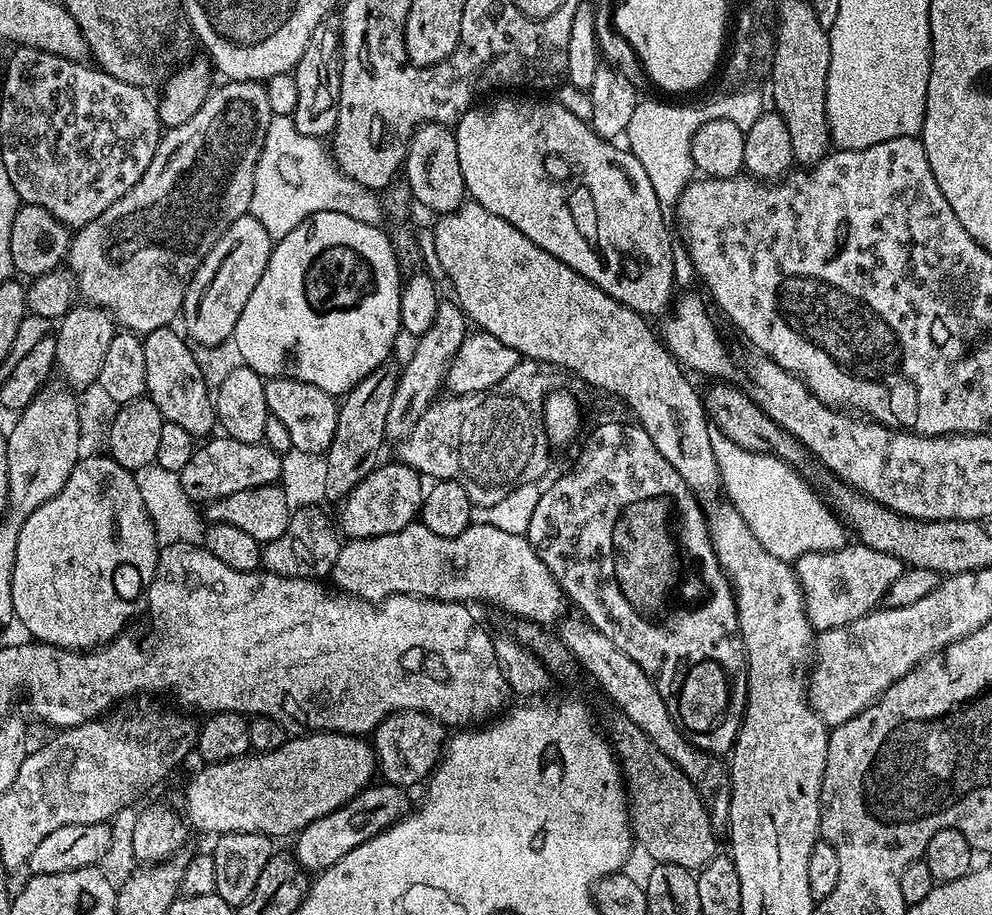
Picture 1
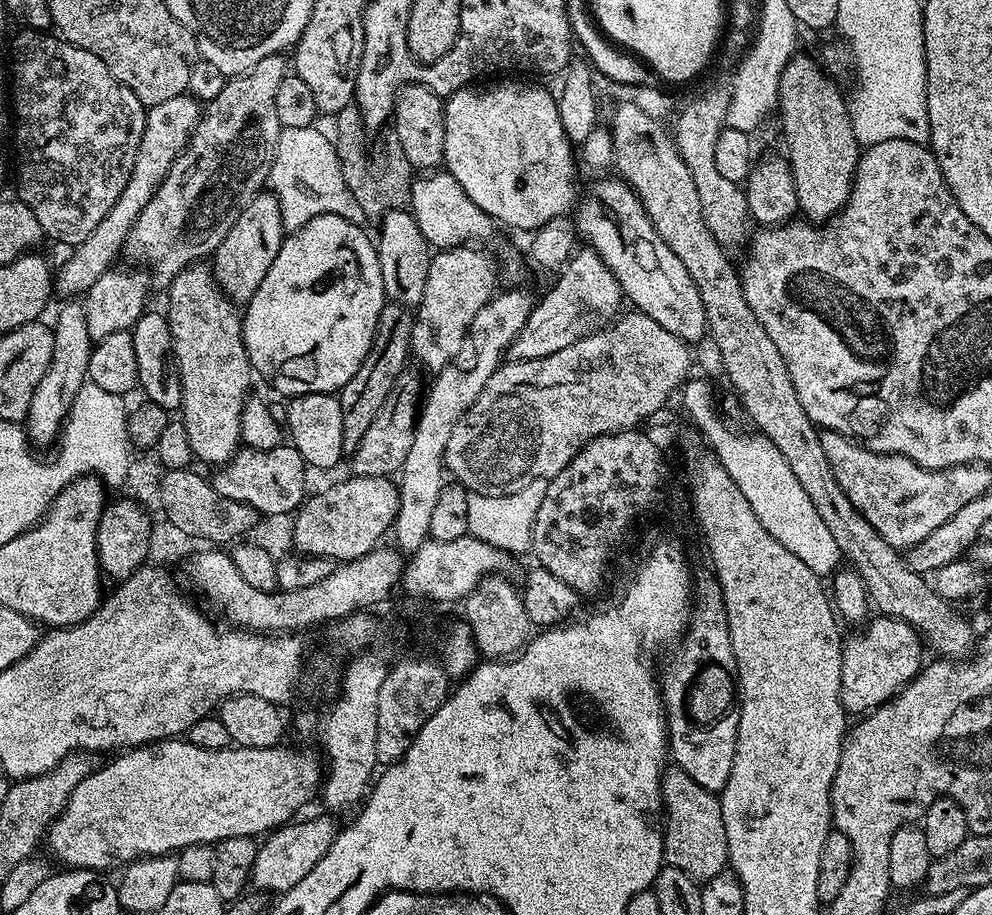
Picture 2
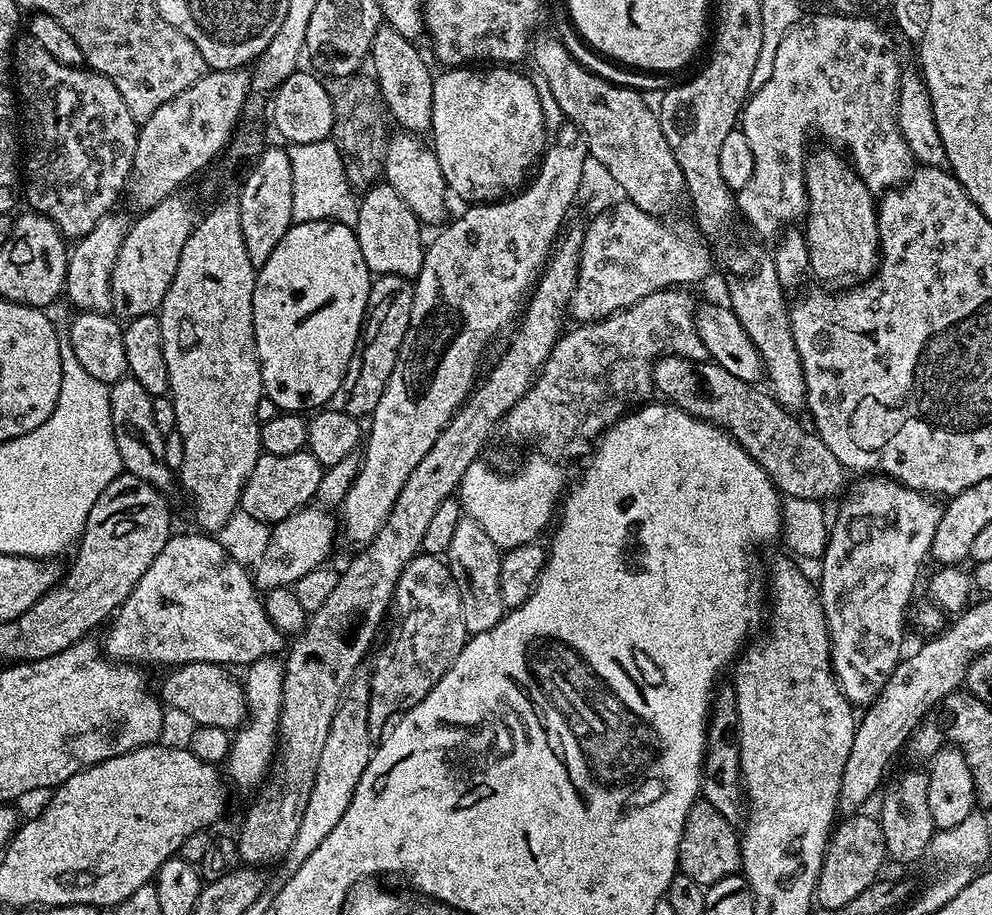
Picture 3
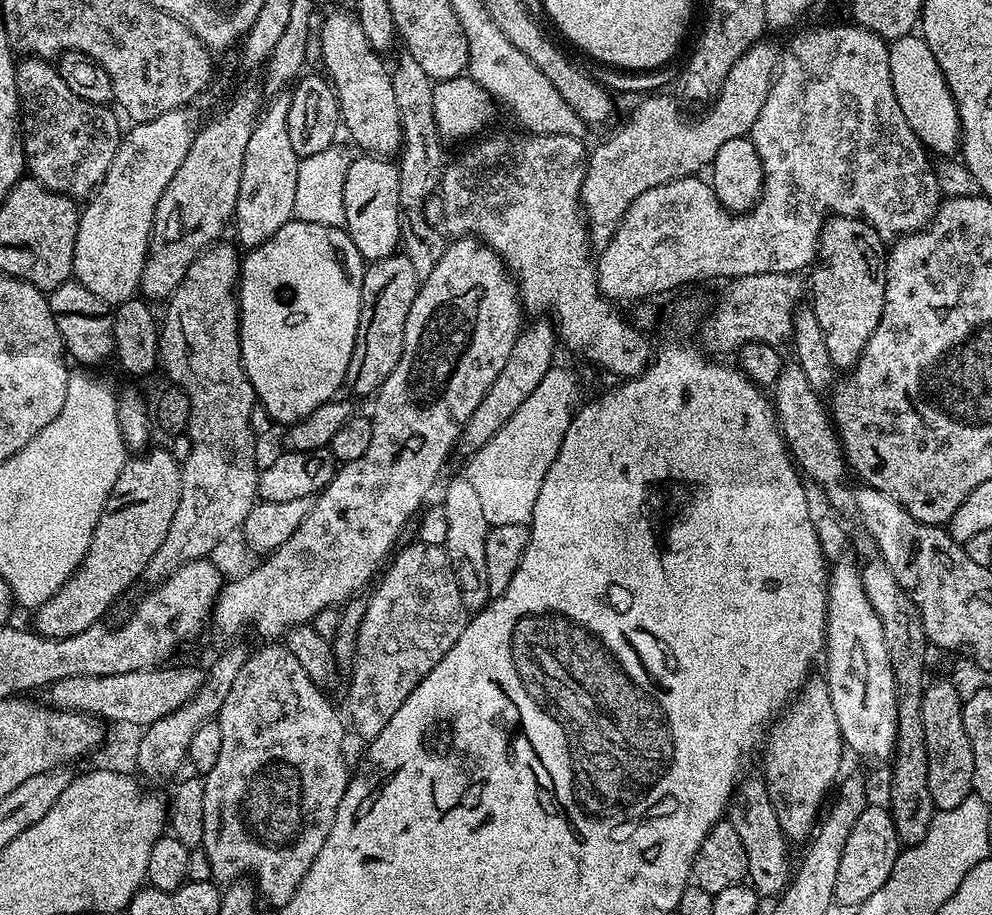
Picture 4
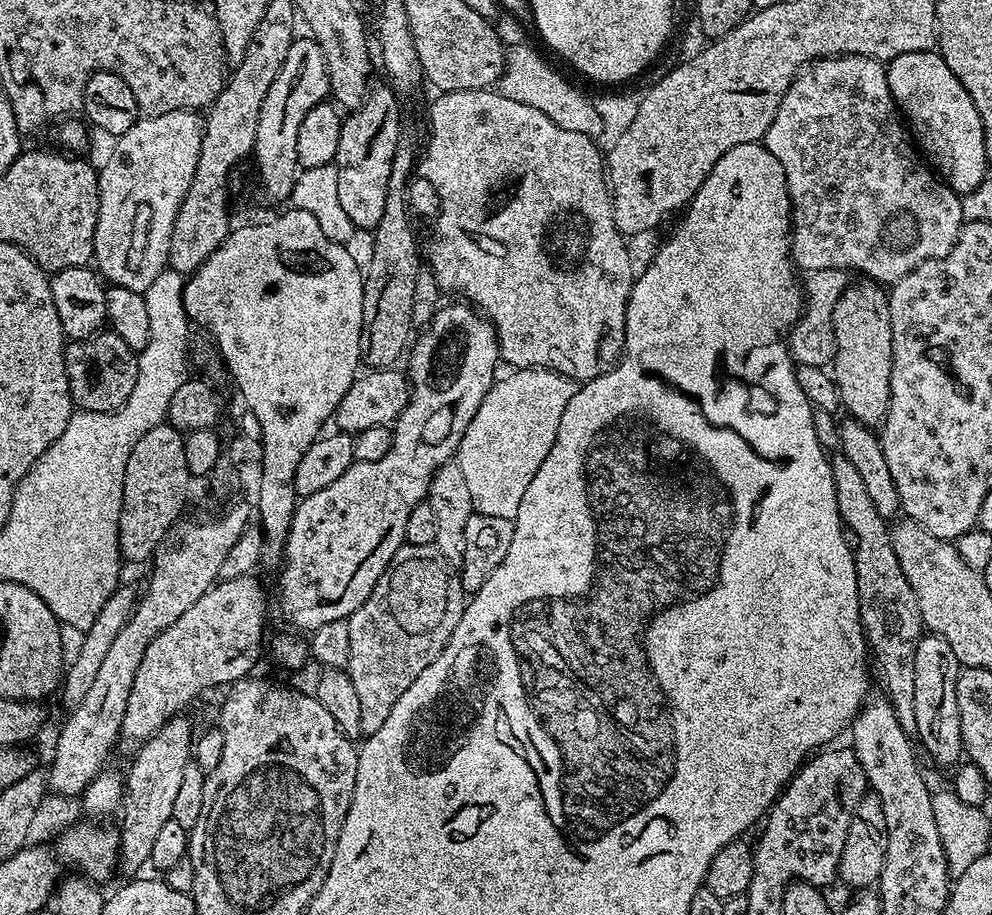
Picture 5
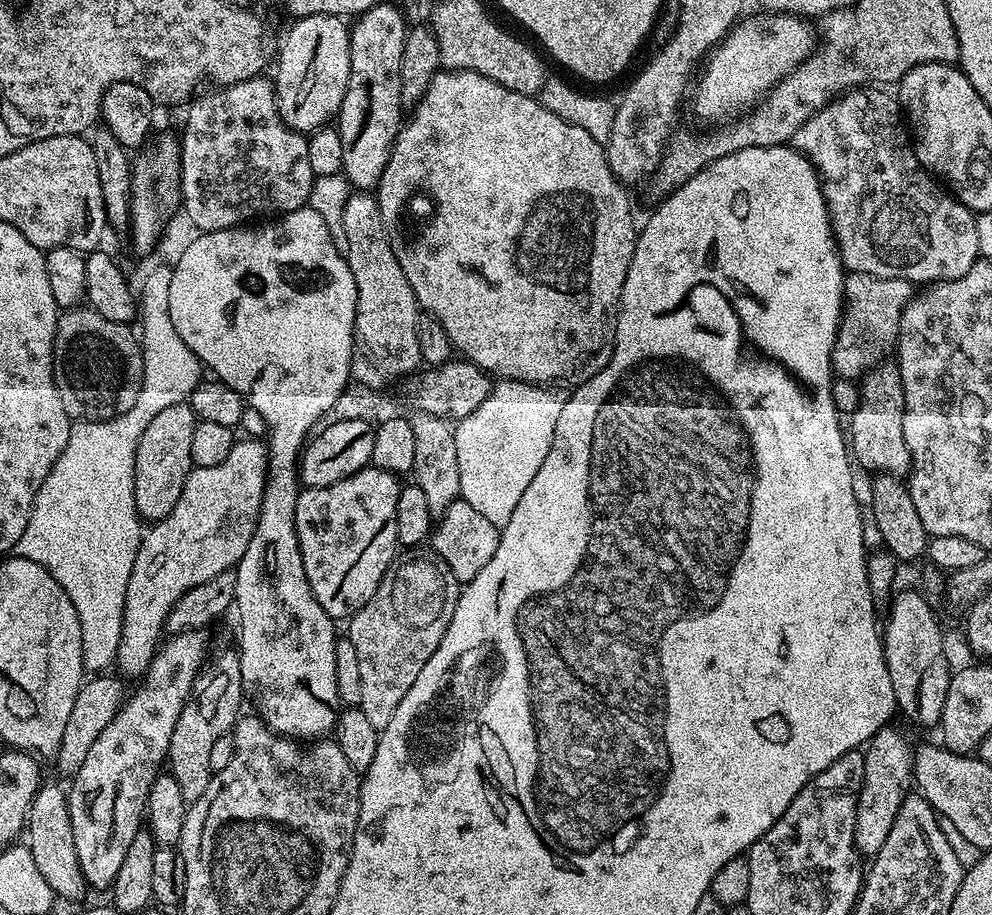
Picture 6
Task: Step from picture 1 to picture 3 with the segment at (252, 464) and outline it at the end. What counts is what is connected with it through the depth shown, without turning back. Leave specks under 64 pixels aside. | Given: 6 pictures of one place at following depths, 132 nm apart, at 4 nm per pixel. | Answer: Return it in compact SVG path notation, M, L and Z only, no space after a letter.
M307 450L281 456L262 454L248 475L248 481L240 495L239 511L273 526L305 507L315 497L323 473L324 468L318 458L314 458L314 454Z

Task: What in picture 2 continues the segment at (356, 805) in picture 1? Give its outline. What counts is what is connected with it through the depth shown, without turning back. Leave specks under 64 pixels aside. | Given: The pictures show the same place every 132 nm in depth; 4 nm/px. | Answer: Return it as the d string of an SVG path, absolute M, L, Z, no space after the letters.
M316 816L313 820L299 820L283 824L281 828L267 833L259 841L250 873L250 884L253 889L263 890L269 894L288 892L294 886L298 886L298 882L302 882L302 878L310 874L310 870L314 870L314 866L322 860L326 850L334 842L338 824L330 817Z

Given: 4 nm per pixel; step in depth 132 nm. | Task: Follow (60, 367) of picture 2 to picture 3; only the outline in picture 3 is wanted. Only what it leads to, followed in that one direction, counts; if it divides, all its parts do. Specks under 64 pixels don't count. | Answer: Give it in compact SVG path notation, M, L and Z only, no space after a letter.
M109 214L102 217L98 226L90 230L90 234L80 237L71 245L68 253L68 269L66 270L66 282L64 292L66 300L73 304L73 309L86 312L107 313L112 307L110 298L110 286L112 285L112 271L114 262L118 258L118 250L124 241L124 235L128 233L129 221L123 220L117 214Z

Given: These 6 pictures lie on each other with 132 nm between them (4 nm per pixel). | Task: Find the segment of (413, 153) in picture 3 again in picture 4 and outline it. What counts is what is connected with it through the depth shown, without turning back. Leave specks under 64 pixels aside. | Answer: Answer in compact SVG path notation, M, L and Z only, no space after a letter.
M348 10L335 11L318 24L318 31L324 59L322 68L336 90L343 131L352 135L361 153L381 158L395 157L404 143L404 135L400 129L398 101L394 99L389 65L384 65L385 57L366 42L366 34L362 34L362 26L355 15Z

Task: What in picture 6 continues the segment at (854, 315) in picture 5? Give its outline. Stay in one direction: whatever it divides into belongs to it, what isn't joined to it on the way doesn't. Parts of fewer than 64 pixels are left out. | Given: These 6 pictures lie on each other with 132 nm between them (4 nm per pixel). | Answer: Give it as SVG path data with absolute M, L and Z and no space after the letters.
M888 362L869 369L859 381L860 405L858 410L851 412L852 425L846 428L850 437L850 456L871 474L904 478L912 471L912 455L906 450L906 438L902 435L904 387L899 367L895 363L884 363Z

